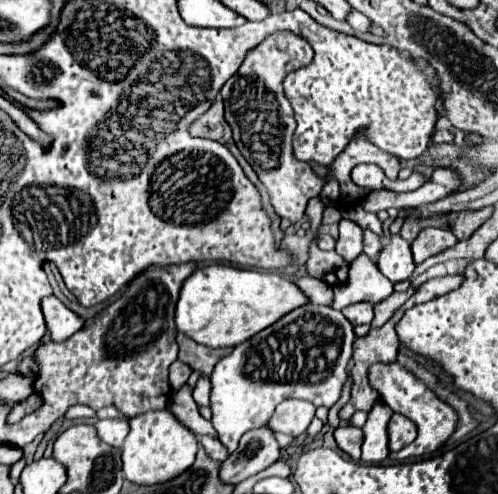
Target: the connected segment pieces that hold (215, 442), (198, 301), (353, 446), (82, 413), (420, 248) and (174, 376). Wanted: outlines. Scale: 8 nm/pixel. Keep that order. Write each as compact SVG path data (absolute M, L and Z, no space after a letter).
M202 436L200 444L204 446L204 450L206 450L206 454L210 458L214 458L218 462L224 462L228 458L228 452L226 452L226 448L222 446L222 442L218 438L214 438L214 436Z
M226 264L196 268L184 282L176 304L176 328L194 342L214 348L232 348L310 300L304 292L276 272L240 270Z
M342 424L334 430L334 438L336 438L338 448L342 452L346 452L352 460L360 460L360 446L362 446L362 440L364 440L364 434L362 434L360 428Z
M71 406L65 414L65 418L69 420L76 420L76 418L92 418L96 416L96 412L88 406Z
M426 228L418 234L418 238L412 242L412 254L414 262L422 264L426 258L442 254L444 250L452 248L456 244L456 236L450 230L440 228Z
M176 360L176 362L170 366L170 376L168 376L172 390L174 390L174 392L178 392L178 390L186 384L186 380L188 380L188 376L190 376L190 374L192 374L190 366L188 366L188 364L184 364L184 362L180 362L180 360Z

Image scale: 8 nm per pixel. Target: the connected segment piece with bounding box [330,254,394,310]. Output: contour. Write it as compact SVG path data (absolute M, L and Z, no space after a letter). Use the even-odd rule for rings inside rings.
M358 256L354 264L350 264L350 278L346 284L332 286L332 304L330 308L342 310L356 302L382 302L392 294L392 282L384 278L384 274L376 268L376 264L366 256Z

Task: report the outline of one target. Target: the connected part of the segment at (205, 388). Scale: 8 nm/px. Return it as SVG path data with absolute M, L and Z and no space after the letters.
M206 376L199 378L192 395L198 406L210 406L210 380Z

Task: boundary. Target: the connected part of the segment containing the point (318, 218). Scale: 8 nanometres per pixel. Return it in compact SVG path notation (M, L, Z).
M314 198L314 200L308 202L306 214L310 216L310 228L318 230L318 226L322 223L322 202L320 198Z

